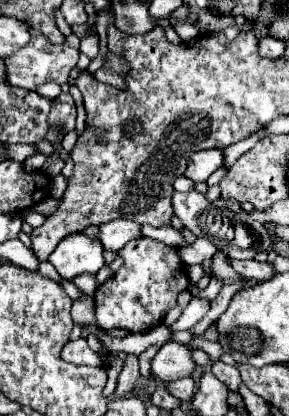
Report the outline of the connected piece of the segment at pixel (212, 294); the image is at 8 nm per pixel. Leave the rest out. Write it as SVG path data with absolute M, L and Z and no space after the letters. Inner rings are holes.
M210 278L210 284L208 284L206 288L198 288L198 286L192 286L192 288L190 288L190 294L192 294L194 298L204 298L204 300L214 300L214 298L218 296L220 288L222 288L222 282L220 282L218 278Z

